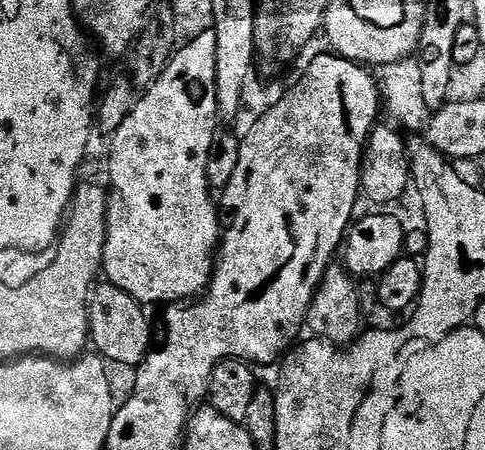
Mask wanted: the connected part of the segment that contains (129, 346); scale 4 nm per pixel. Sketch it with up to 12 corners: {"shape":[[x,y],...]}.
{"shape":[[109,281],[87,304],[89,339],[134,368],[153,347],[139,302]]}

